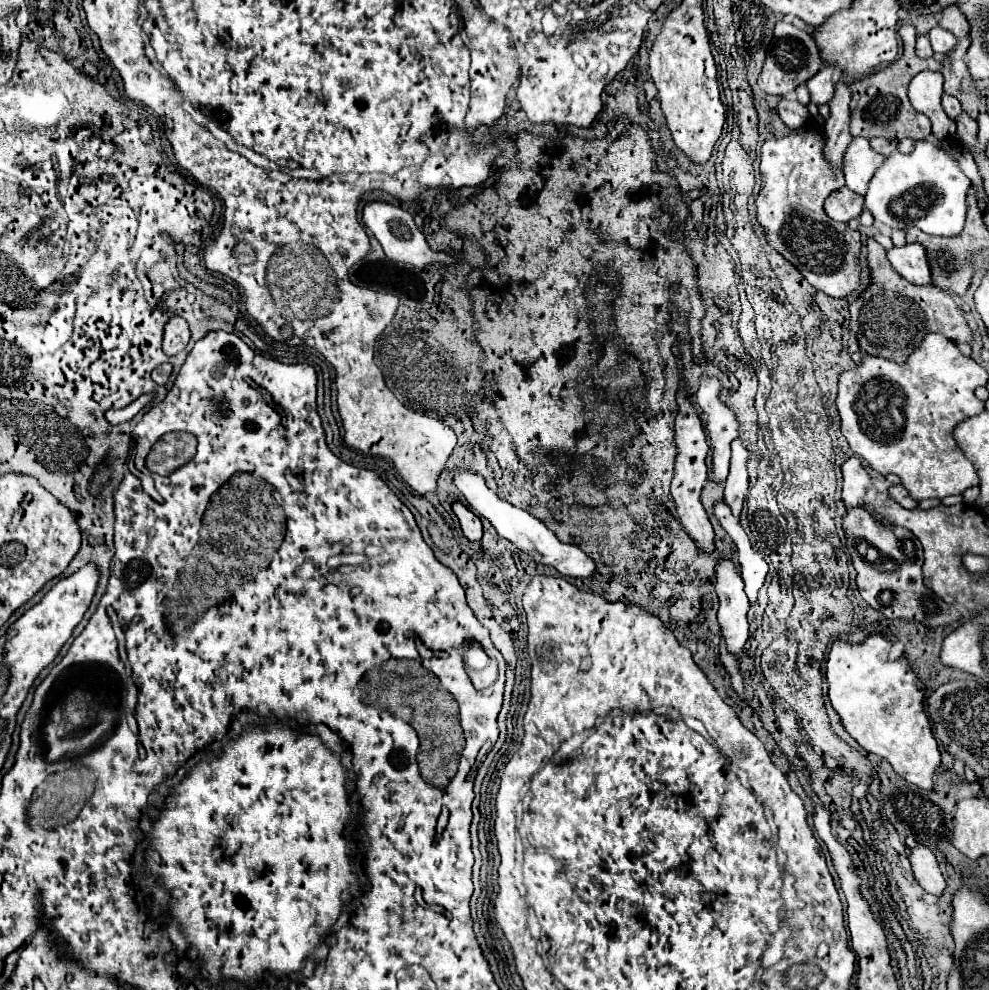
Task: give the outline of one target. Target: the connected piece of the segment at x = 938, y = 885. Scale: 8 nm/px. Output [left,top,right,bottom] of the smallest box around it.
[908,845,946,895]

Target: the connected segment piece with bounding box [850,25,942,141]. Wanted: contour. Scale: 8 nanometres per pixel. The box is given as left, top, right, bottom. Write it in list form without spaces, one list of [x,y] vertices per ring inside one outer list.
[[[910,25],[900,27],[900,37],[904,41],[904,53],[900,59],[896,59],[894,63],[886,65],[884,69],[862,77],[862,81],[852,85],[852,95],[860,95],[856,107],[852,105],[852,119],[850,119],[850,133],[852,137],[864,137],[864,139],[872,139],[872,137],[882,137],[888,141],[902,141],[902,139],[926,139],[932,131],[930,131],[930,119],[922,113],[918,113],[910,99],[908,99],[908,85],[912,81],[912,77],[924,69],[930,71],[940,71],[942,63],[938,63],[936,59],[920,59],[914,53],[914,43],[916,43],[916,31]]]

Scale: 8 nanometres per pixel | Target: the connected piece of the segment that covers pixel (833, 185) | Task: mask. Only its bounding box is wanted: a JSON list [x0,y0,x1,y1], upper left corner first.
[756,123,860,299]

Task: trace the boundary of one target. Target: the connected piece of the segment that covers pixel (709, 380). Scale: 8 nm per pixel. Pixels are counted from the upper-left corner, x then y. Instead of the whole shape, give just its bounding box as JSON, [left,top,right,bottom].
[696,377,738,483]

